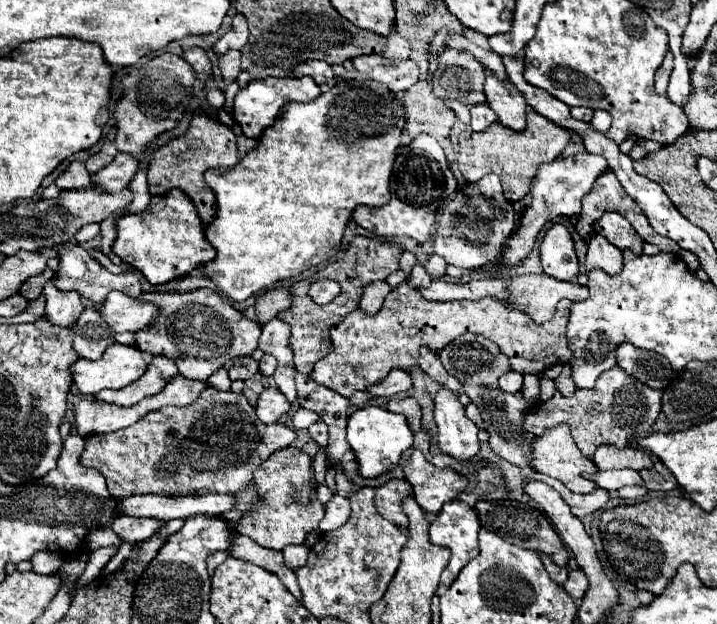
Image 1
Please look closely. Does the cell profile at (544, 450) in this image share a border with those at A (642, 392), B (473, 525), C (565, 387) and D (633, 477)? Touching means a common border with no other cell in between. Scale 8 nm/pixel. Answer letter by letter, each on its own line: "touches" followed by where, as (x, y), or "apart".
A: touches (571, 435)
B: apart
C: apart
D: touches (590, 479)

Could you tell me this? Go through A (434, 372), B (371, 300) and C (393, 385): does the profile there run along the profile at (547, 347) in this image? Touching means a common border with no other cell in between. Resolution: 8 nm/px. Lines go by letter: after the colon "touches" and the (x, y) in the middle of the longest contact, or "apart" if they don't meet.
A: touches (427, 347)
B: touches (380, 307)
C: touches (387, 374)

